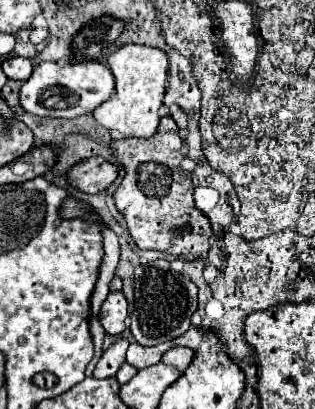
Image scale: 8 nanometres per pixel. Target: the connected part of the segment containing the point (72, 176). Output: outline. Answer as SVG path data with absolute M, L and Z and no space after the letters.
M92 156L80 160L68 170L68 182L86 194L98 194L106 190L118 176L116 164L104 160L102 156Z

